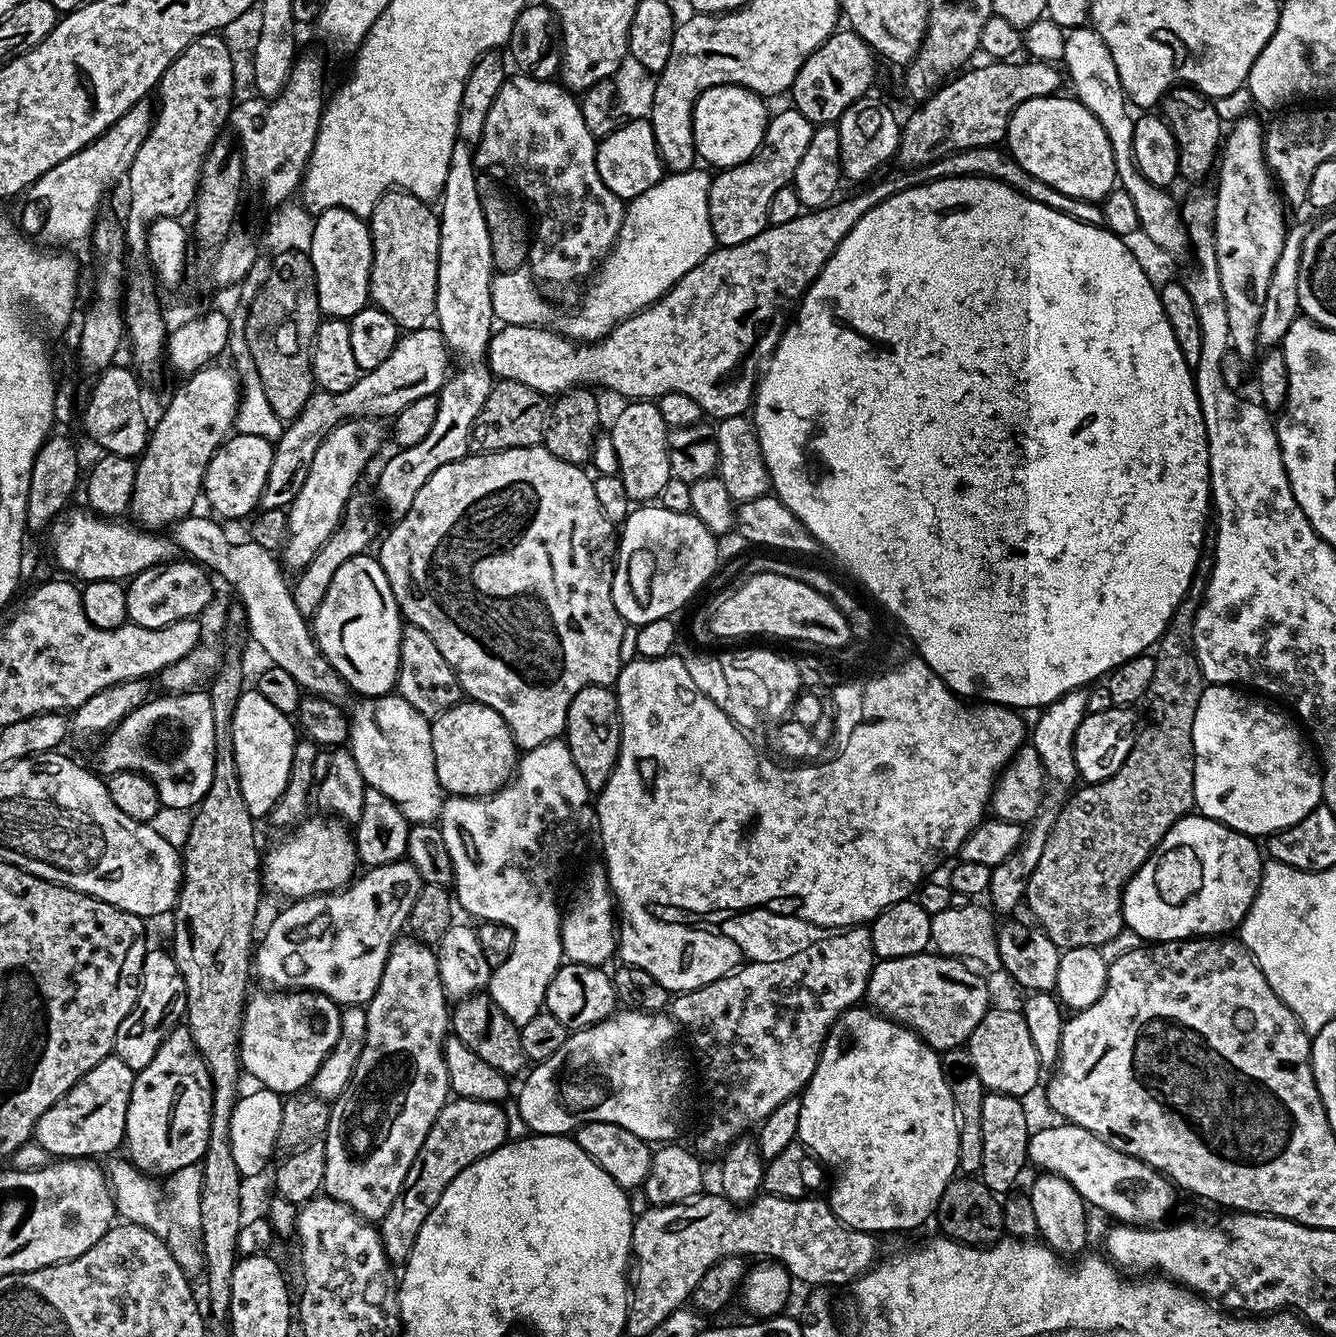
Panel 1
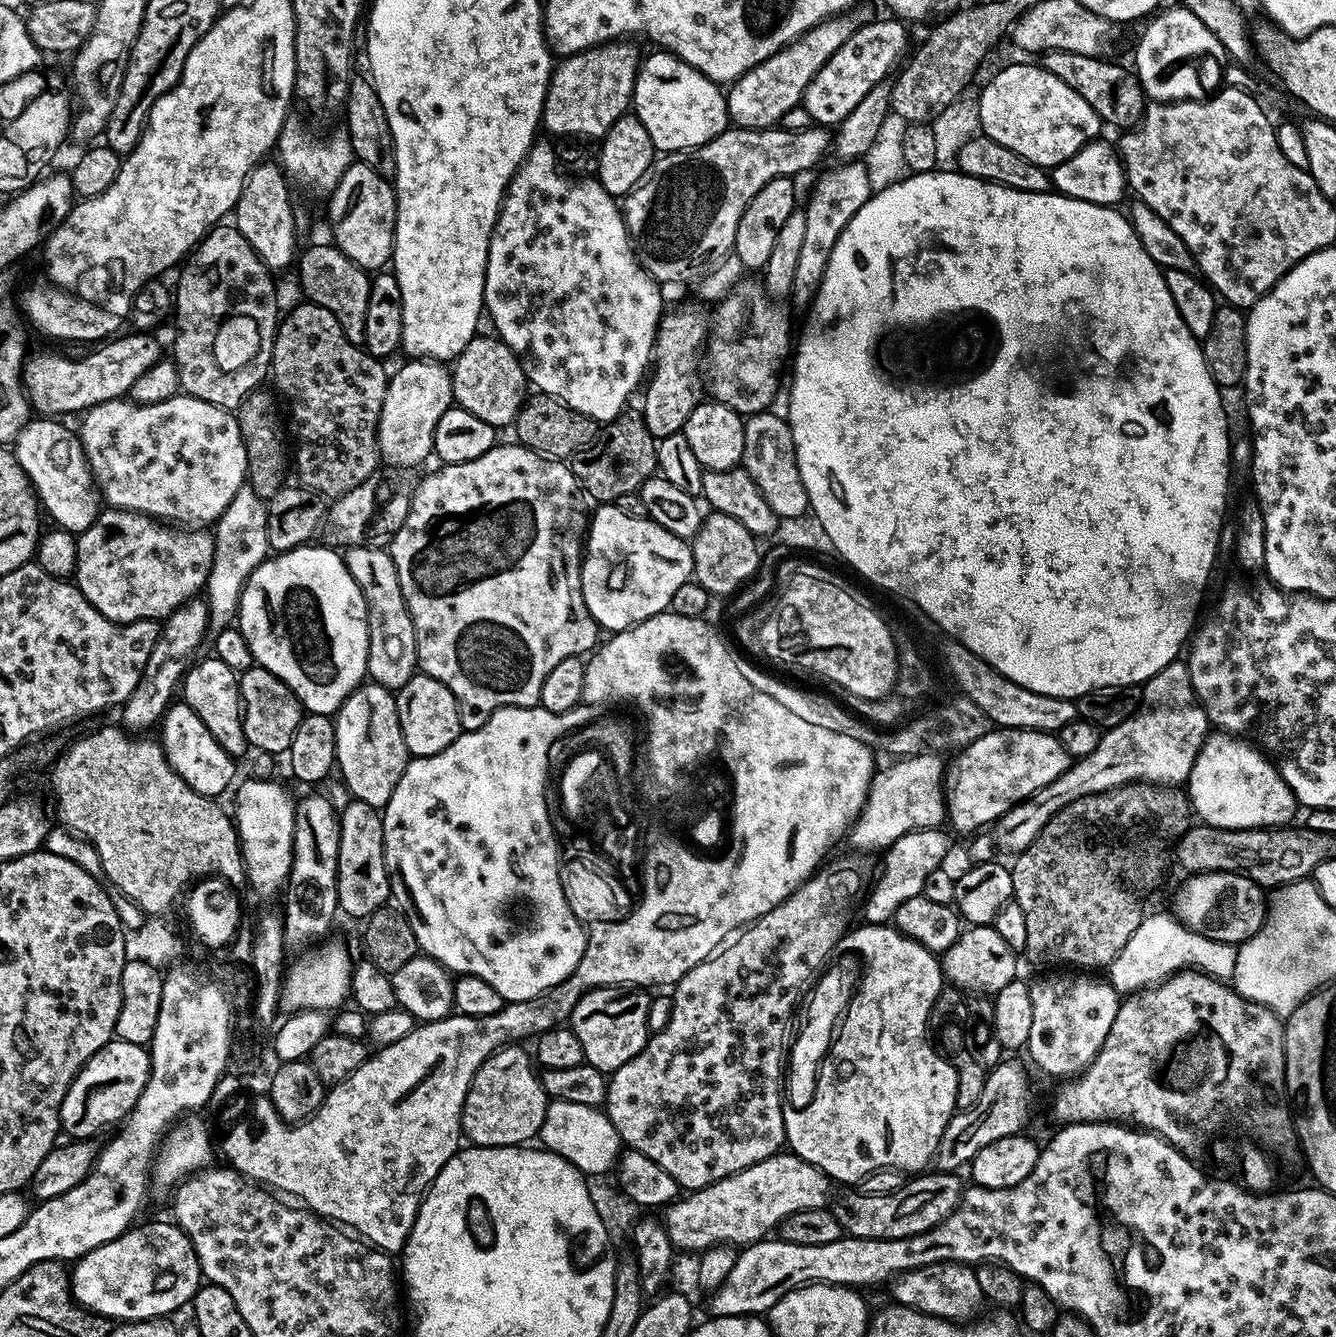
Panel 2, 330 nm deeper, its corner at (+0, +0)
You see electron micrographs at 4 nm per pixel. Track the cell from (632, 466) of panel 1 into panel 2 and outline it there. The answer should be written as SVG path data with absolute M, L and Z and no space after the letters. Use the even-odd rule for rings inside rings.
M694 305L665 311L660 318L660 331L656 333L654 367L650 372L644 392L642 415L650 434L657 441L675 432L684 431L686 418L695 410L700 388L702 392L702 353L710 336L710 320Z

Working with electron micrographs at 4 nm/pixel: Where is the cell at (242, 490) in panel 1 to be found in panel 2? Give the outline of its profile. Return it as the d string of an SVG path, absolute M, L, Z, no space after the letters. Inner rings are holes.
M177 394L170 400L159 402L156 404L142 404L133 402L131 399L123 398L112 400L105 404L96 404L93 408L83 413L82 420L84 425L78 428L78 435L84 451L89 457L96 458L100 452L100 468L98 464L98 472L102 477L102 496L105 501L108 500L116 508L124 508L125 513L135 514L138 516L149 516L160 522L167 522L172 526L179 526L184 530L204 530L215 525L220 516L230 506L231 500L238 495L240 490L245 487L246 477L248 475L248 455L246 454L246 446L244 445L244 436L240 433L239 419L229 409L220 408L217 404L211 404L205 400L197 400L195 396L187 394Z

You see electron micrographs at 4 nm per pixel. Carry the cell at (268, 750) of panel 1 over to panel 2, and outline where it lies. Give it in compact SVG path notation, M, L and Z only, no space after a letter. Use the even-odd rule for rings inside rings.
M209 658L201 659L192 665L185 674L182 683L183 703L188 705L202 722L206 722L206 730L214 734L214 738L226 750L228 755L239 758L244 751L249 751L250 745L244 733L244 718L242 715L242 705L240 702L240 685L238 674L226 666L226 662Z

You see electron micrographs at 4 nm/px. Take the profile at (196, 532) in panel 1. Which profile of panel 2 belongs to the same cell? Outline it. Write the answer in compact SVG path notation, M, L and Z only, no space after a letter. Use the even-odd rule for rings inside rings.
M44 428L41 432L33 435L27 434L21 437L14 446L16 460L22 466L22 470L30 478L33 488L36 489L36 495L43 506L43 509L57 520L59 527L65 532L81 534L96 520L96 515L100 512L102 505L102 496L98 491L98 480L94 475L94 468L90 463L90 457L84 451L84 446L80 442L79 435L68 428Z

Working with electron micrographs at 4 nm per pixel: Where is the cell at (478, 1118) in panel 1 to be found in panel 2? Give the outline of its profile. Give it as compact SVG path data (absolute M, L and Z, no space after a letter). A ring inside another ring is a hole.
M516 1042L505 1044L504 1047L497 1048L494 1055L482 1062L482 1066L470 1082L462 1117L463 1135L467 1139L469 1136L472 1139L469 1141L476 1146L510 1148L527 1145L539 1137L540 1127L546 1118L549 1103L550 1097L544 1093L544 1087L540 1084L540 1078L529 1049L527 1052L524 1046Z

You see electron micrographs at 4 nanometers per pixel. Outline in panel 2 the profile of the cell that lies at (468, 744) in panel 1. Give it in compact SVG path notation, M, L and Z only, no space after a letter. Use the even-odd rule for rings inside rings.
M417 674L395 693L395 697L402 738L413 757L438 754L460 736L460 705L442 682Z

